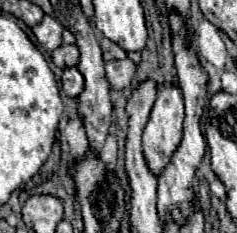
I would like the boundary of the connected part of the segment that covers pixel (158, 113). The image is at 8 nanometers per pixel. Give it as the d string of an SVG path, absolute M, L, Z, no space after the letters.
M160 86L156 104L142 136L146 164L150 172L154 172L154 176L158 176L158 172L162 172L166 164L170 164L170 156L182 140L182 122L182 92L174 86Z

